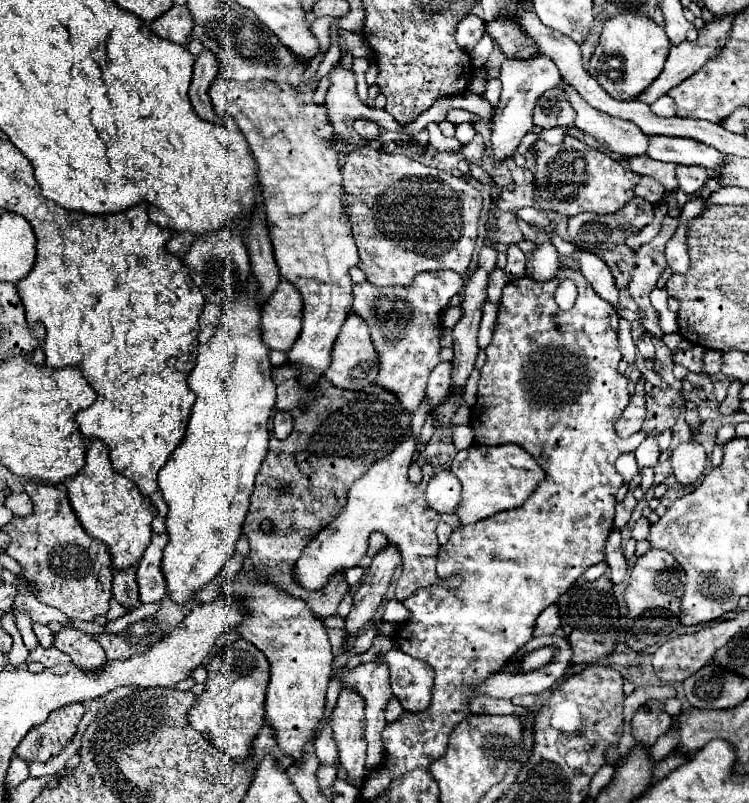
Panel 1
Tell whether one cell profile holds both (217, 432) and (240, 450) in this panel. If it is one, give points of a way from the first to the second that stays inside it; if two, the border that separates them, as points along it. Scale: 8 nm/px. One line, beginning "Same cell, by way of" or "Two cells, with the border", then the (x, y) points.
Same cell, by way of (229, 438)

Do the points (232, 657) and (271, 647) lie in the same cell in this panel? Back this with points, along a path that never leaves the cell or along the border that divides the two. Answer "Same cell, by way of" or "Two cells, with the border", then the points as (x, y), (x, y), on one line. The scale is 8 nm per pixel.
Two cells, with the border (242, 639), (259, 648), (265, 654), (270, 664), (270, 682), (265, 700), (266, 725)

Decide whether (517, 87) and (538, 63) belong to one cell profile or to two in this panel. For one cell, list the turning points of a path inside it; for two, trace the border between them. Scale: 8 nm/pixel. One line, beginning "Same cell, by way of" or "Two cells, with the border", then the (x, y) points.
Same cell, by way of (524, 73)

